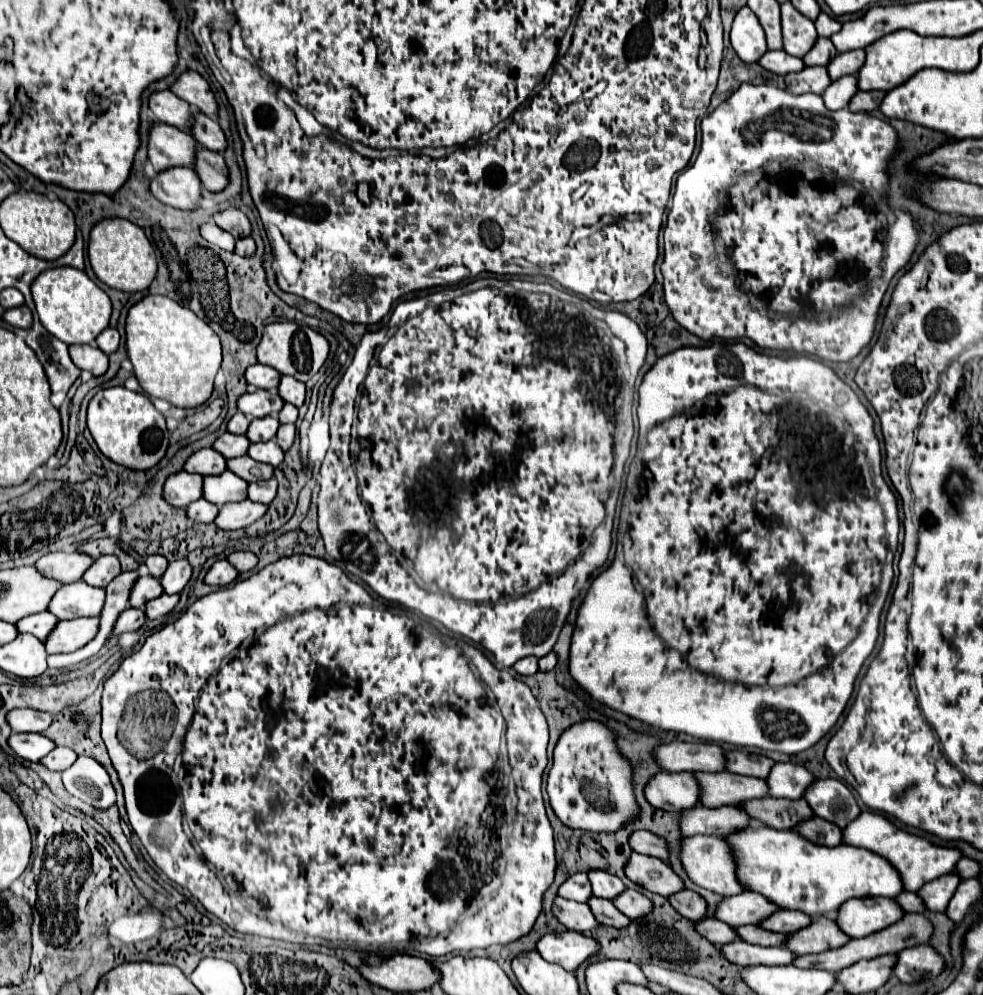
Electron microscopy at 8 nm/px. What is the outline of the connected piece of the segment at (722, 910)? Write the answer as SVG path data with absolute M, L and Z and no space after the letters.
M739 893L725 897L717 909L717 919L729 923L731 927L741 925L761 925L767 917L781 911L781 907L759 893Z

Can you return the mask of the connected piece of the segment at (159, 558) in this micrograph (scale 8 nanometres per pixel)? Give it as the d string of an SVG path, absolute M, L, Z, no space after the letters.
M149 555L149 557L145 559L145 565L147 565L149 573L151 573L153 577L157 577L157 579L159 579L159 577L165 573L165 569L167 569L169 561L167 561L163 555Z

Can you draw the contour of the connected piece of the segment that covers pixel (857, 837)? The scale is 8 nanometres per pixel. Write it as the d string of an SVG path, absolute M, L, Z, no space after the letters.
M863 811L855 821L851 821L845 829L843 829L843 839L847 845L857 845L863 849L869 849L873 853L879 853L881 857L889 859L893 867L897 867L897 871L901 873L905 891L919 891L925 883L953 873L957 861L963 857L963 853L957 847L939 847L933 845L931 841L927 841L925 837L919 835L911 835L899 827L895 827L889 819L885 819L879 813L873 811Z

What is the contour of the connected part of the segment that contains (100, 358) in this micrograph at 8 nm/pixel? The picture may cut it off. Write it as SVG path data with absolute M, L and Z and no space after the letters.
M71 345L71 359L79 369L87 369L93 375L103 375L109 367L109 357L95 345Z

